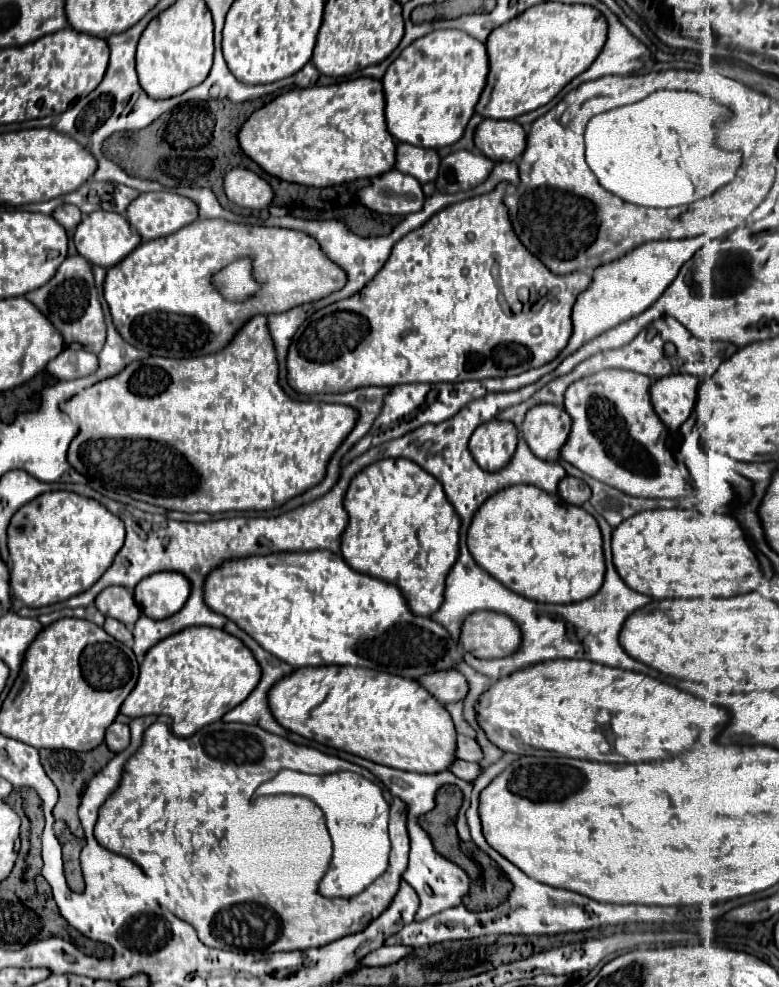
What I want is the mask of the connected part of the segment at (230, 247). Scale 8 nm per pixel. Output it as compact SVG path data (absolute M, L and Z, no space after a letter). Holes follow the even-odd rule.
M197 219L179 229L175 235L139 243L139 247L131 251L131 255L127 255L115 267L109 267L103 283L103 297L109 305L109 313L113 311L115 329L129 345L147 351L149 355L181 359L221 351L221 347L225 347L245 325L245 321L255 313L269 315L289 311L301 303L323 299L343 285L345 271L341 271L341 267L335 267L335 263L329 263L321 247L317 247L317 241L309 239L305 233L279 227L229 223L223 219ZM241 257L251 259L253 277L263 285L245 301L227 301L217 291L217 287L213 287L213 275Z

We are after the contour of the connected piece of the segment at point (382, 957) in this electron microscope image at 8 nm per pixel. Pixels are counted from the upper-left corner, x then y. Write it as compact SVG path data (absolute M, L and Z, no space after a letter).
M381 947L377 951L371 951L369 955L365 955L359 963L365 967L379 967L379 965L389 965L395 963L399 959L403 959L405 955L409 955L411 949L409 947Z

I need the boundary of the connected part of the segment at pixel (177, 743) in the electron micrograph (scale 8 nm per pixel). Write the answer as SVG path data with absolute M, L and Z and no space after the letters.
M217 721L205 725L195 735L181 739L173 735L167 725L153 723L143 733L143 743L137 753L125 763L119 787L101 805L95 823L95 839L107 851L123 855L139 865L149 881L155 883L153 894L158 895L159 905L193 925L197 937L207 947L241 953L297 951L321 947L345 935L359 933L391 905L399 889L409 855L409 835L405 829L407 807L387 791L387 803L391 809L391 853L387 871L353 899L329 899L319 895L319 879L327 873L333 857L331 837L321 809L289 809L289 815L283 815L281 823L247 823L255 789L273 779L281 769L319 773L355 771L365 779L373 777L367 769L345 759L295 745L255 725Z

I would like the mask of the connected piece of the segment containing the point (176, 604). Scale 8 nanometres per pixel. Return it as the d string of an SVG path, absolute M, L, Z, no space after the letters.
M173 571L153 573L137 583L133 589L135 603L141 605L143 615L151 619L165 619L177 613L189 597L189 583L183 575Z

